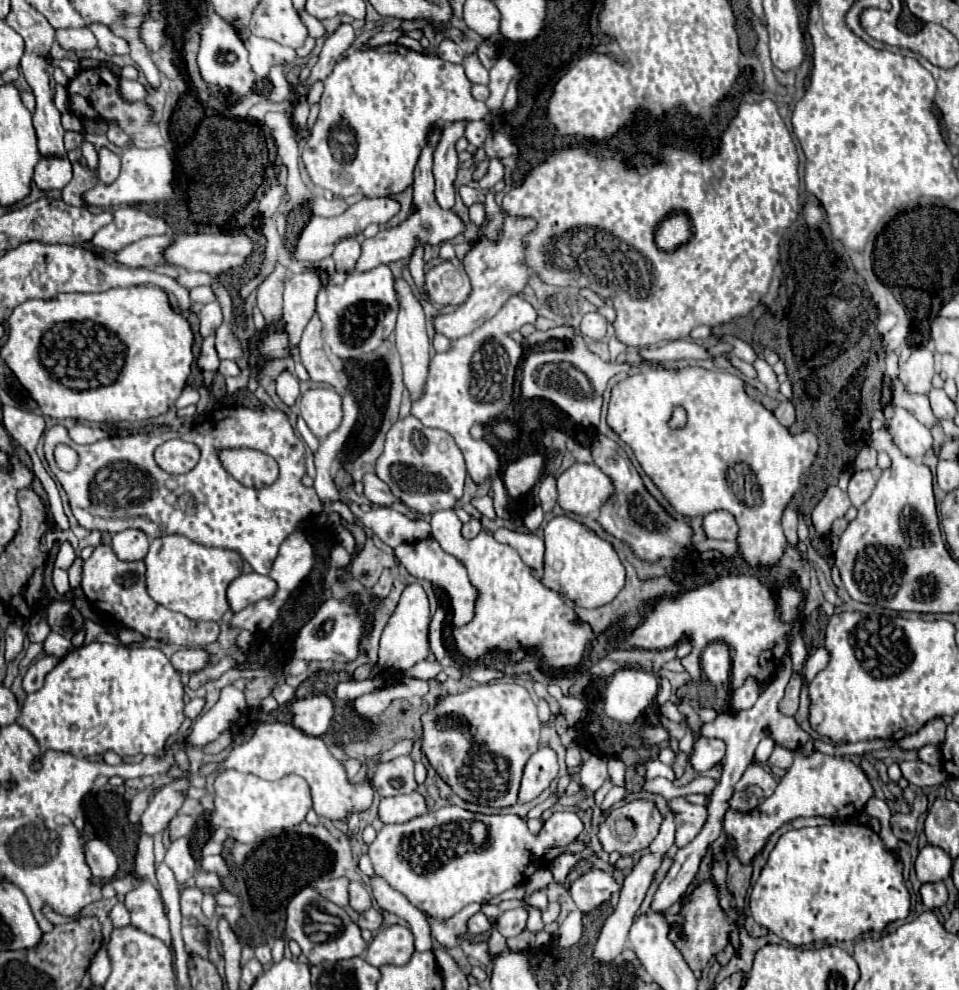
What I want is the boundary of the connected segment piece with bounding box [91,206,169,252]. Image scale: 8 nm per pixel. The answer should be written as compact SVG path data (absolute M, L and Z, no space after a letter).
M117 208L113 210L113 222L101 228L93 236L93 246L105 252L117 252L141 238L157 236L167 232L167 224L163 218L153 218L137 208Z

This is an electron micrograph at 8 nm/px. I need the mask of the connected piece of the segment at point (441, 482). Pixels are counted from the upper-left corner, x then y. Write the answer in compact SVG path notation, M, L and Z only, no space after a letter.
M407 416L397 420L387 432L385 450L377 458L375 474L389 486L399 502L427 516L437 510L453 510L463 494L465 460L451 434L425 428L417 418Z

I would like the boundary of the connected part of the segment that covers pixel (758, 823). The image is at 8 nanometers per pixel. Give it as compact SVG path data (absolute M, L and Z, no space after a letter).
M799 748L799 754L795 754L793 766L779 782L775 794L765 802L761 802L757 810L753 810L751 814L739 814L739 812L725 814L723 828L731 838L729 842L733 844L735 854L741 858L741 862L749 864L761 852L769 836L779 826L791 822L793 818L825 816L831 820L851 820L863 812L865 802L871 796L873 796L873 788L859 766L851 764L849 760L821 754L817 750L813 750L811 754L805 754Z

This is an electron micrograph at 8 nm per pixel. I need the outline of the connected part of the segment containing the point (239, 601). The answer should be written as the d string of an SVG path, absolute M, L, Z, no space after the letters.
M243 572L227 588L229 608L235 614L261 598L273 596L275 588L277 588L277 584L269 576L263 576L257 572Z

